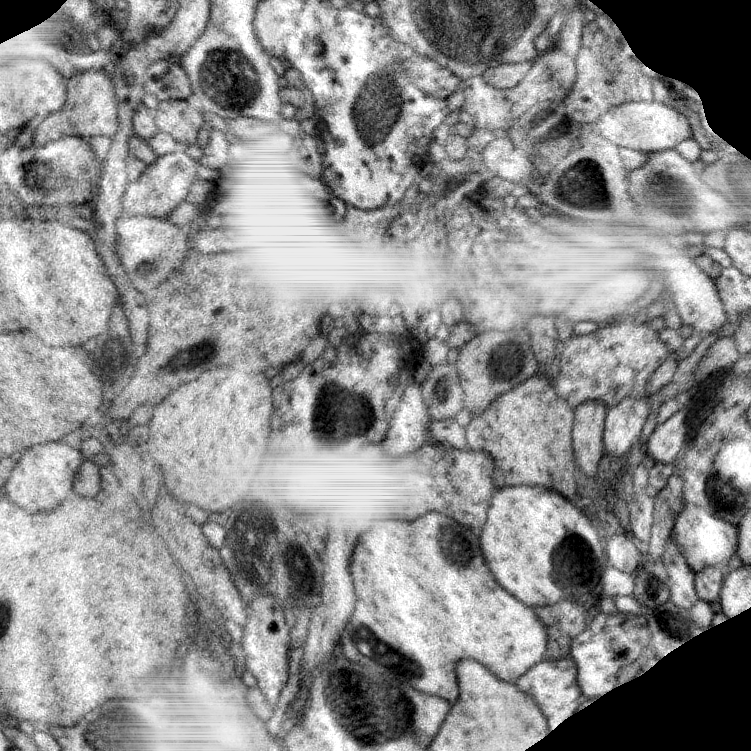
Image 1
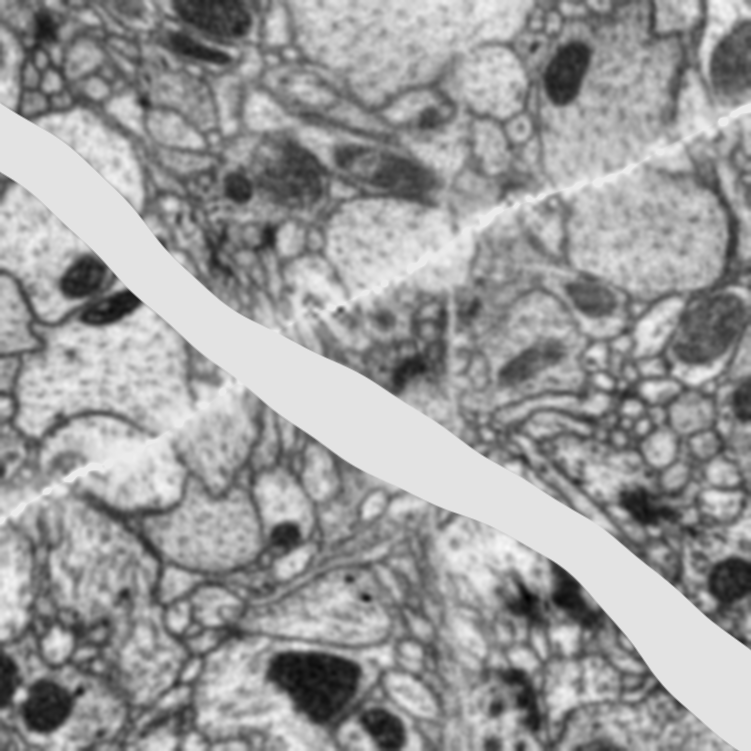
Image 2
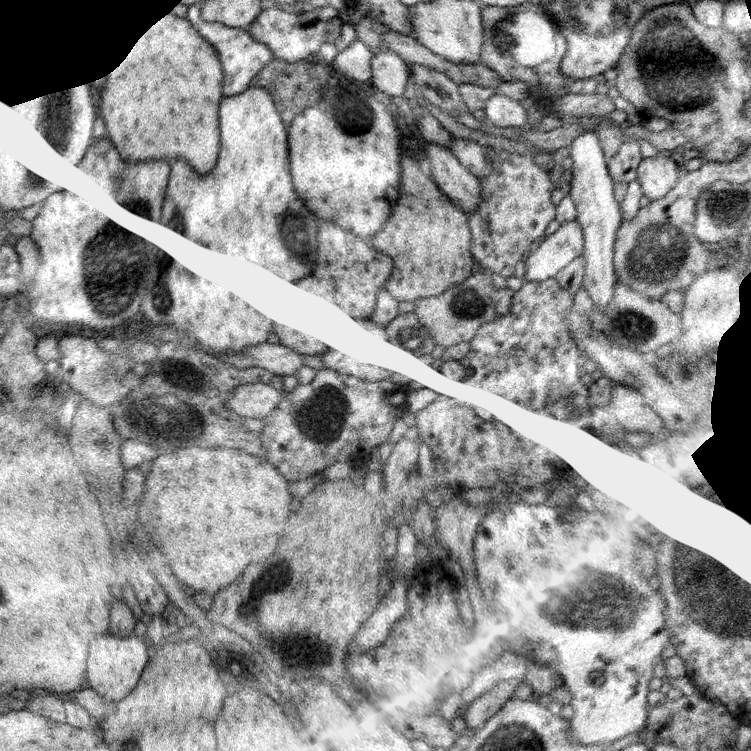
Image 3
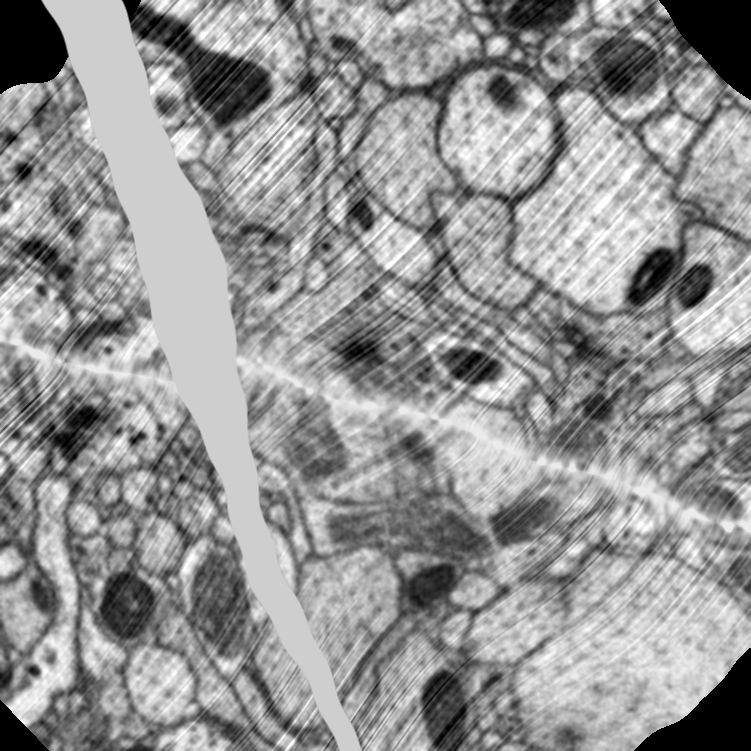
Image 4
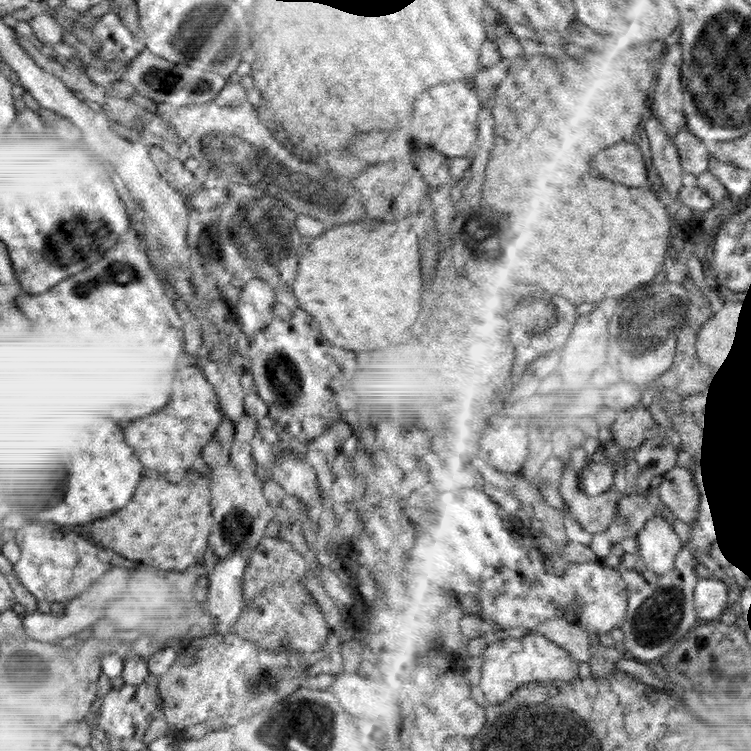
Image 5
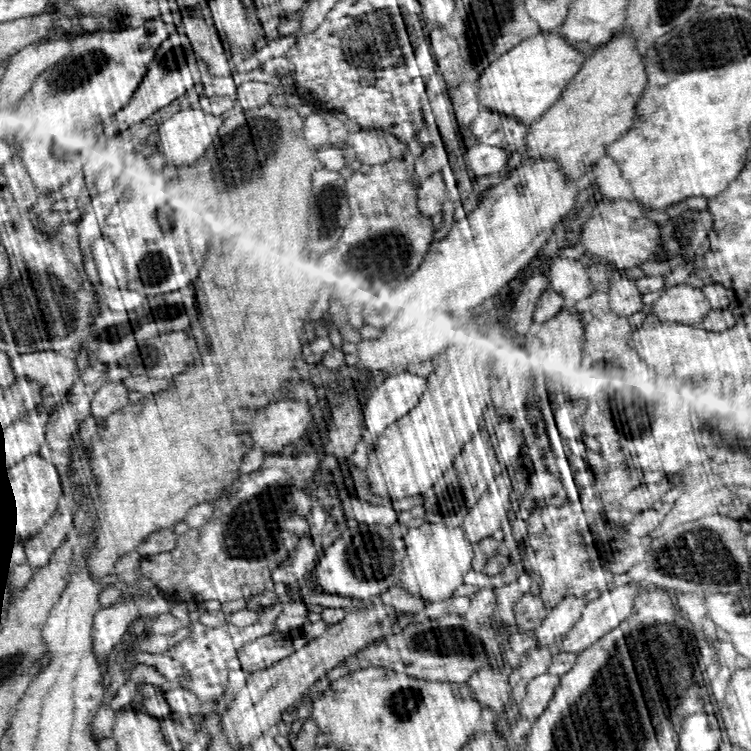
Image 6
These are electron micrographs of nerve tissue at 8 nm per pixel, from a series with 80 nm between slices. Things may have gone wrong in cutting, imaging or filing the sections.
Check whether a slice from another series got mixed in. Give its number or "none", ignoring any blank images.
6

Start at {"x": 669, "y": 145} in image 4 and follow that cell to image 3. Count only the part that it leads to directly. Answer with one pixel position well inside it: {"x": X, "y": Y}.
{"x": 241, "y": 58}

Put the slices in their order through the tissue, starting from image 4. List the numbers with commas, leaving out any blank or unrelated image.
4, 2, 5, 1, 3

